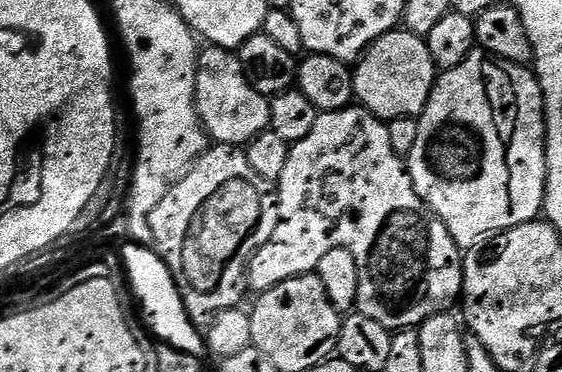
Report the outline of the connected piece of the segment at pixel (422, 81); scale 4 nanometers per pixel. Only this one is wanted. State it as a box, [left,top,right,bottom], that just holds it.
[352,29,438,121]

